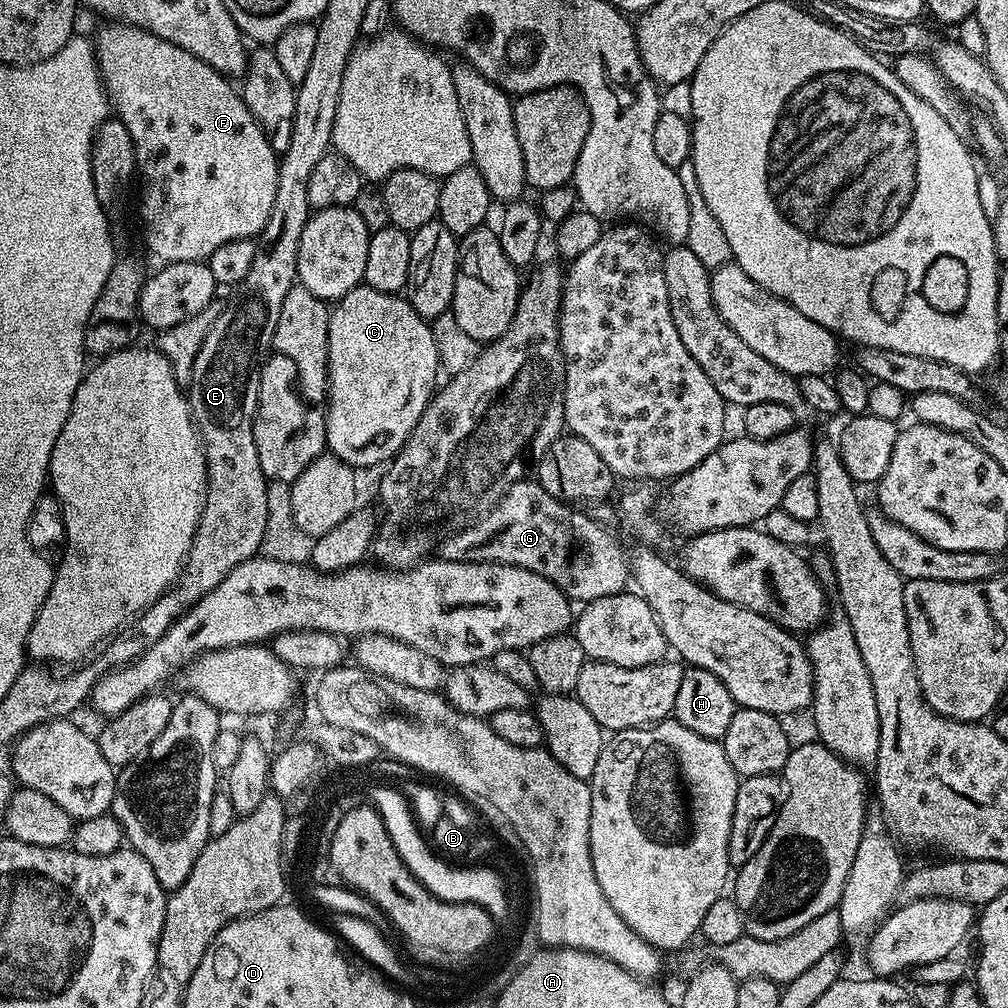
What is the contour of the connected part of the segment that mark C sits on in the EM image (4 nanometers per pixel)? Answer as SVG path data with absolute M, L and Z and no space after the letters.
M361 286L350 290L345 296L331 305L328 313L328 399L326 401L326 445L327 451L352 465L353 469L372 468L375 464L383 465L391 461L400 448L408 440L409 434L414 430L418 418L424 412L424 407L434 395L432 387L436 384L436 372L441 371L438 350L434 346L434 334L429 321L425 320L412 309L411 304L403 295L374 290L367 286Z

